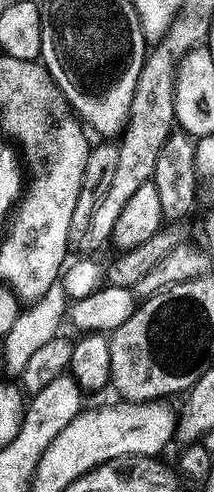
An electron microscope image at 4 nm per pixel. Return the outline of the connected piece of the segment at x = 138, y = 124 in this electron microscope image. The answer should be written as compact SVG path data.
M141 98L137 102L131 103L131 112L127 115L125 129L122 131L123 140L119 145L119 161L117 170L113 174L113 182L104 196L99 197L99 205L93 210L93 218L89 218L89 230L78 240L77 248L85 252L83 254L95 254L98 248L103 248L107 244L107 239L111 240L115 235L117 218L121 218L121 210L125 210L125 202L133 198L133 193L140 187L152 183L157 166L157 154L161 154L161 146L171 137L177 121L175 116L169 116L169 108L165 108L165 118L161 118L153 106L149 106L149 100L153 98Z

